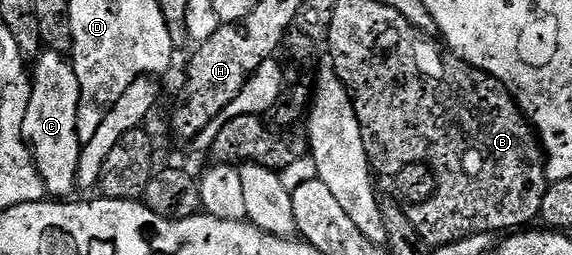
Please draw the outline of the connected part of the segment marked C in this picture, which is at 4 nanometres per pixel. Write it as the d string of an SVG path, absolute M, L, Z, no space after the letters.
M48 49L35 59L31 78L30 99L25 119L22 120L22 137L31 151L48 194L55 199L65 199L72 190L76 190L76 171L82 149L76 133L80 83L70 60L64 54Z

